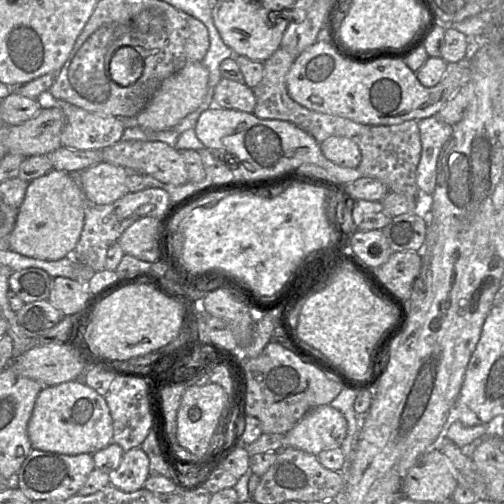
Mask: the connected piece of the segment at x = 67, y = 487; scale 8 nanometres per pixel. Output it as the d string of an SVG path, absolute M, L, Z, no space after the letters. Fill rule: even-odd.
M32 449L17 474L17 488L31 501L63 501L78 493L95 469L93 454L64 455Z

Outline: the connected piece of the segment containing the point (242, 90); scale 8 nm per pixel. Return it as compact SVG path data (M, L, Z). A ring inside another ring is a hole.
M222 78L214 90L213 104L219 108L253 113L256 97L244 82Z

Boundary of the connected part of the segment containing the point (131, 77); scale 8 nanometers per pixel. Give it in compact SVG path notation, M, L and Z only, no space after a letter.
M121 47L111 57L109 74L122 87L134 84L143 73L143 59L132 47Z

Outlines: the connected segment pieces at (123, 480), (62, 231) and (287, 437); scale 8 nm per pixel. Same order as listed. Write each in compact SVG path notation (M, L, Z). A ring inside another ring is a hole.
M140 448L124 452L119 466L109 474L110 484L123 492L144 488L149 476L149 458Z
M52 169L29 183L24 201L17 210L14 229L9 234L9 250L46 261L72 256L83 230L87 207L77 174Z
M332 406L310 410L297 425L284 434L284 447L318 455L324 450L340 448L347 435L344 415Z

